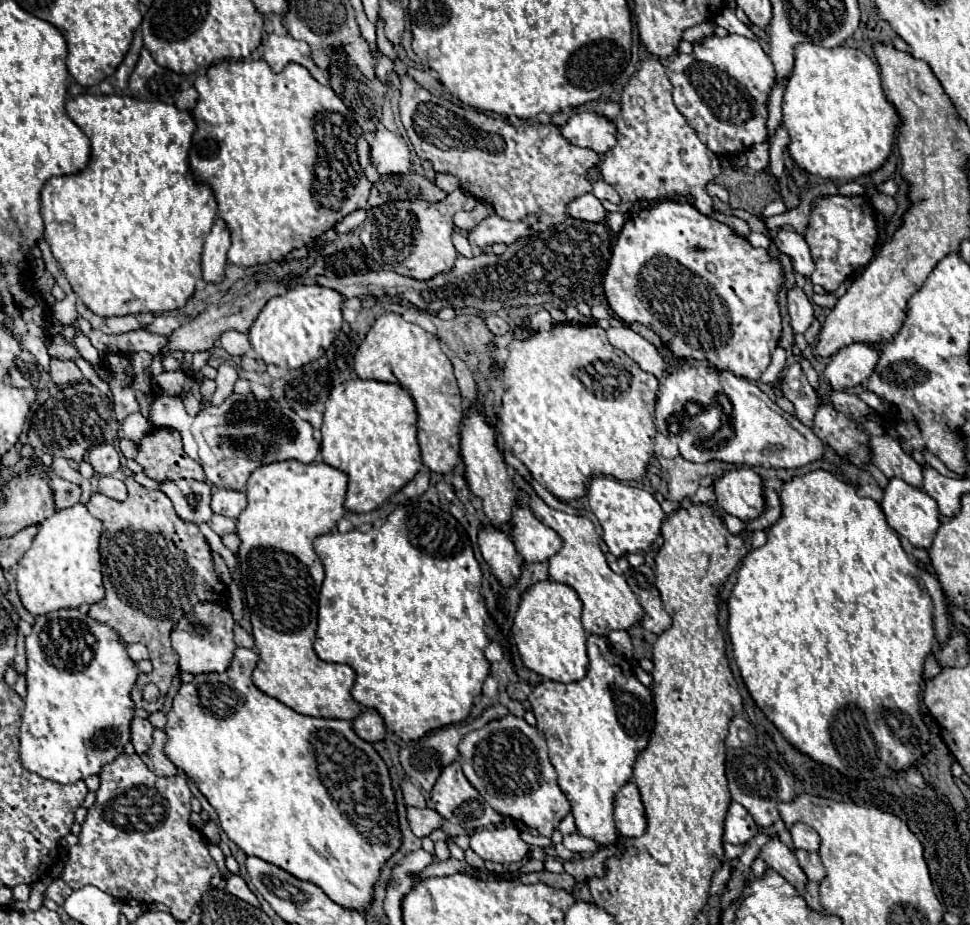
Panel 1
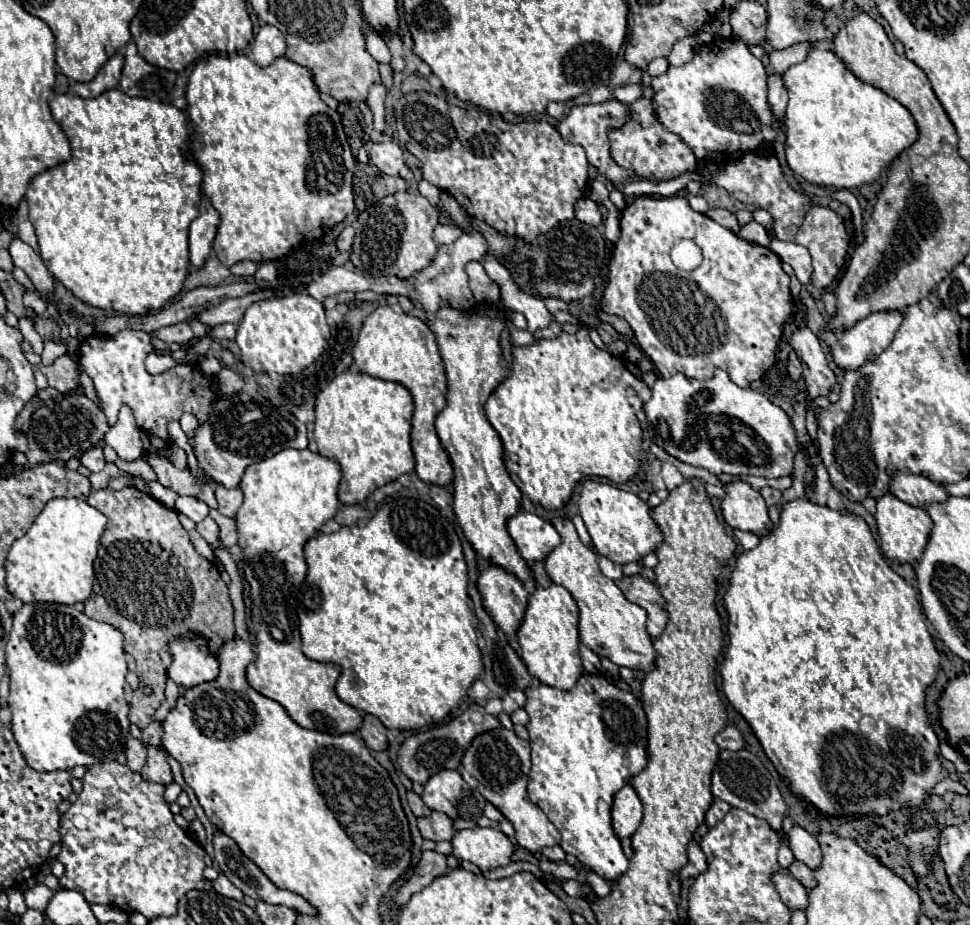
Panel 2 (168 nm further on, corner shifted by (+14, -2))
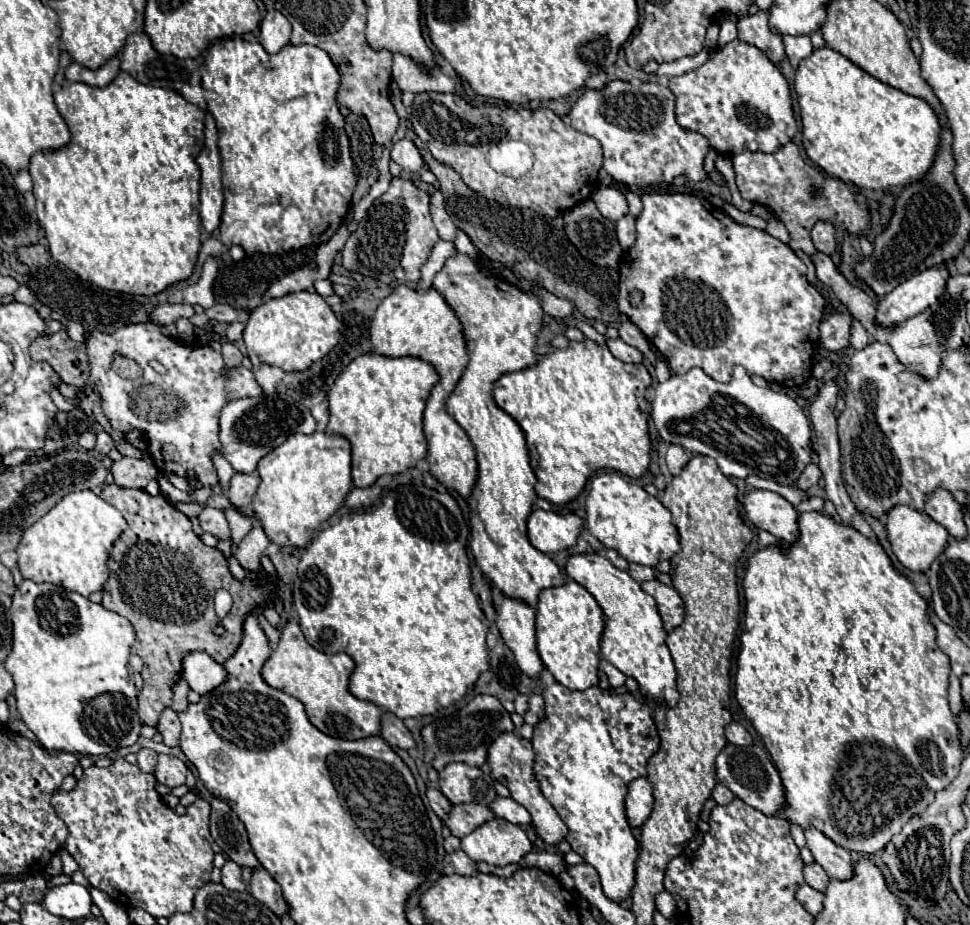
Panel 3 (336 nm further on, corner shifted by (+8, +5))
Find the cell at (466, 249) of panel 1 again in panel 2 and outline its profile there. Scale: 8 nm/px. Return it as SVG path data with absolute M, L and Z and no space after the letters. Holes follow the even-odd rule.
M451 221L447 223L439 223L433 231L433 239L437 245L447 245L447 243L453 243L461 237L461 229L457 229L457 225L453 225Z

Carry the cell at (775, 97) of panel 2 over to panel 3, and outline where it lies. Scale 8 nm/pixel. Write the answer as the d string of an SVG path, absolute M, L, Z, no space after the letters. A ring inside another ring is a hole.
M803 34L801 36L783 36L783 46L785 46L785 54L793 68L797 68L797 64L813 52L809 36L803 36Z

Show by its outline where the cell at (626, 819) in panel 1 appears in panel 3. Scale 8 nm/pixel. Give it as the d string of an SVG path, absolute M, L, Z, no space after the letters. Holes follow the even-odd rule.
M637 778L629 784L625 796L625 812L631 828L641 826L653 810L653 792L647 778Z

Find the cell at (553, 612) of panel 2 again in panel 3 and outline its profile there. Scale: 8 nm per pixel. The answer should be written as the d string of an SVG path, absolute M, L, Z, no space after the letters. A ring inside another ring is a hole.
M575 580L557 588L547 588L537 602L537 652L543 666L553 678L569 690L585 690L597 686L599 670L599 638L603 632L603 612L595 598Z

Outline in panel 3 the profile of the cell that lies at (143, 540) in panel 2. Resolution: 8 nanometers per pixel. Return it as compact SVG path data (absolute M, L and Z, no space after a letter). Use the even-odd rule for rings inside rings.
M107 484L101 498L113 504L129 528L115 540L113 552L109 556L109 580L103 586L103 608L127 618L137 634L131 648L133 654L141 656L145 680L139 692L137 714L143 724L157 726L163 708L171 704L171 686L181 678L181 660L193 650L203 650L223 664L241 642L241 624L247 612L255 606L265 604L265 594L269 594L269 584L265 580L245 580L237 582L227 566L225 556L201 542L193 532L189 518L171 506L165 498L157 498L139 488L121 488L117 484ZM219 588L229 590L233 596L231 612L221 620L227 630L221 638L213 634L217 616L213 610L213 596ZM143 616L149 616L153 624L141 628Z

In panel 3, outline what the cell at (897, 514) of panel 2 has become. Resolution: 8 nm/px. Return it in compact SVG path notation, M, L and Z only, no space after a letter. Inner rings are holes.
M905 504L893 506L887 512L887 534L897 560L913 572L925 572L931 566L931 562L943 552L949 540L949 532L943 526L939 526L939 522L929 518L925 512L919 512Z

